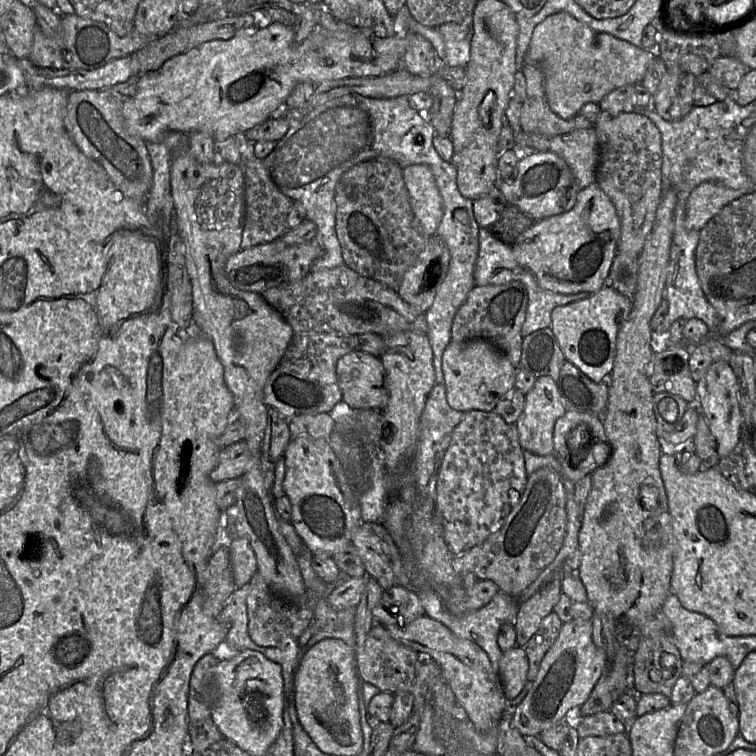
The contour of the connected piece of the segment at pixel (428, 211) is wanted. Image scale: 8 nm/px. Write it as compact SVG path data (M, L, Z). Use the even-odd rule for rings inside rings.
M426 164L408 165L402 171L419 230L434 236L443 216L443 201L434 175Z

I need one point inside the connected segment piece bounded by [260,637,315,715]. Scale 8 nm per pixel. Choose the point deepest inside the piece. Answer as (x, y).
(288, 654)

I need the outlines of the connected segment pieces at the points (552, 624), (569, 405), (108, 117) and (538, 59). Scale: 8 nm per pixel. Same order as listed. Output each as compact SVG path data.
M553 611L550 612L541 622L539 628L524 646L528 659L527 680L531 683L539 670L539 666L557 639L563 622Z
M565 360L557 385L567 411L596 415L604 422L609 398L606 381L593 382L576 366Z
M111 88L71 90L68 93L64 126L79 150L97 162L115 186L144 205L152 187L153 169L146 142L126 127L123 116L125 98Z
M567 12L546 17L534 28L525 62L541 67L551 110L568 119L587 103L599 104L612 90L642 81L653 51L637 47L608 33L597 32Z

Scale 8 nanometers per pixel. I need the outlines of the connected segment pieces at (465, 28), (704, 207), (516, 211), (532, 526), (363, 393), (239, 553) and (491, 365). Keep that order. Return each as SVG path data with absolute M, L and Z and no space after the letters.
M467 15L461 22L449 22L437 27L444 40L444 61L449 66L466 67L469 62L473 37L472 16Z
M702 182L692 190L687 199L685 227L700 231L724 206L744 194L745 191L716 182Z
M507 204L498 219L487 229L501 242L513 245L517 238L535 222L521 208Z
M540 468L528 475L520 499L509 512L501 528L481 544L452 559L454 571L463 576L472 572L477 580L491 580L500 591L517 597L555 558L565 533L566 494L561 475L550 468Z
M353 350L338 360L336 374L342 401L352 409L383 409L387 405L389 393L379 357Z
M236 536L229 542L229 553L235 587L241 588L257 572L256 555L247 539Z
M485 339L450 341L443 353L442 366L447 402L451 408L463 413L470 410L494 411L497 402L515 388L517 368L501 351Z

